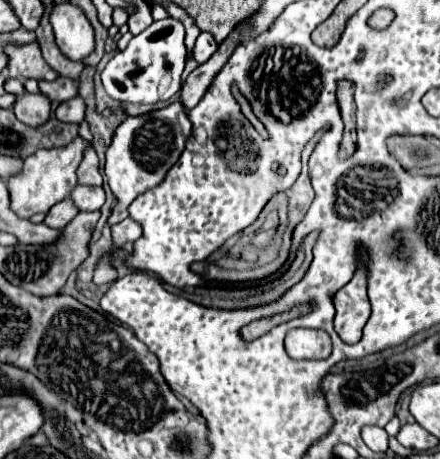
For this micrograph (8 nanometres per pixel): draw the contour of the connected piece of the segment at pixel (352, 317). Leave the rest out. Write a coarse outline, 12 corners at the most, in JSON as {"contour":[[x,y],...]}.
{"contour":[[355,247],[357,269],[335,295],[335,331],[357,343],[371,314],[369,257]]}

